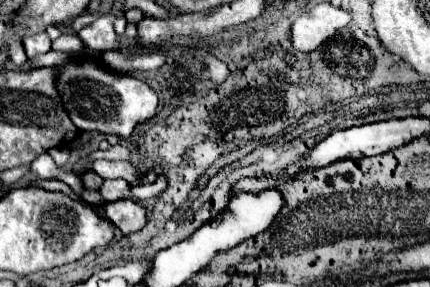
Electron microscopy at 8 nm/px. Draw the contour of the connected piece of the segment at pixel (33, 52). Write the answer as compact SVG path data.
M42 32L42 34L34 34L30 38L24 38L24 50L26 50L28 60L32 60L38 54L48 52L50 50L50 38L48 38L48 34Z

